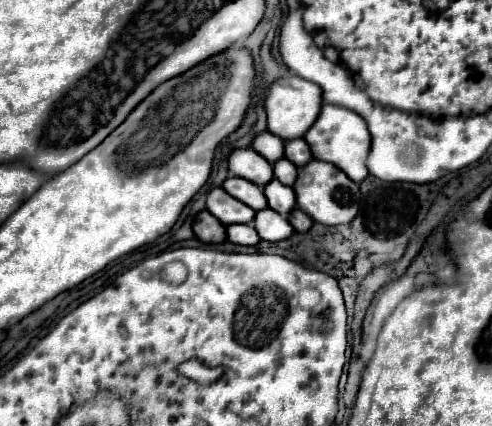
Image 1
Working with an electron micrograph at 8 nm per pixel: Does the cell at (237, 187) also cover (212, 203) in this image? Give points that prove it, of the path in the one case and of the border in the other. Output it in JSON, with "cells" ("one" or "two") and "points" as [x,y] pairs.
{"cells":"two","points":[[222,187],[226,193],[229,193],[232,197],[242,201],[242,203],[245,203],[257,212]]}

